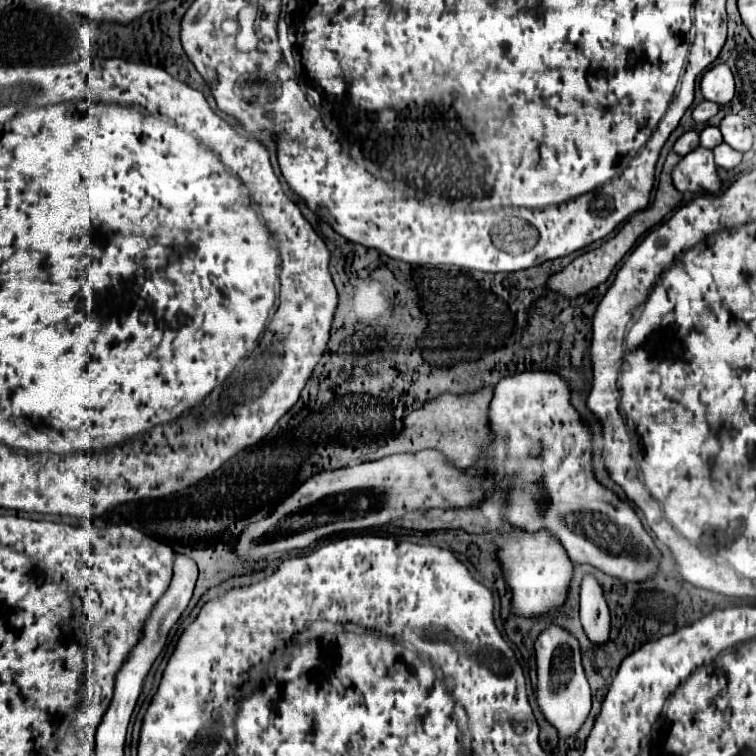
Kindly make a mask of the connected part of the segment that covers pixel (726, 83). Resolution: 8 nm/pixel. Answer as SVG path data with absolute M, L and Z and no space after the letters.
M718 64L702 76L700 88L706 100L726 104L734 96L734 76L726 64Z

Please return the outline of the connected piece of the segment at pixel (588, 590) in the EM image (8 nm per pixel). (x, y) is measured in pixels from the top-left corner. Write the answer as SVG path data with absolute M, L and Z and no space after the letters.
M586 576L580 588L580 620L588 640L596 646L602 646L610 636L610 612L602 596L600 584Z

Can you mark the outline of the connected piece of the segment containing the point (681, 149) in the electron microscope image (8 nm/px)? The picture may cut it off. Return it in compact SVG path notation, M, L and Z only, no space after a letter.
M690 130L690 132L682 134L682 136L676 140L676 144L674 144L674 152L676 152L676 154L680 154L680 156L686 156L688 152L692 152L692 150L694 150L694 148L698 148L698 146L700 146L698 132Z

